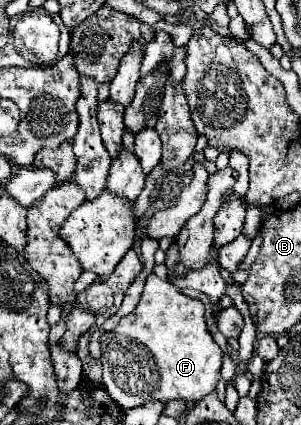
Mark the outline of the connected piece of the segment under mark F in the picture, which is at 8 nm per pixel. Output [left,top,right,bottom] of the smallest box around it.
[101,273,223,409]

